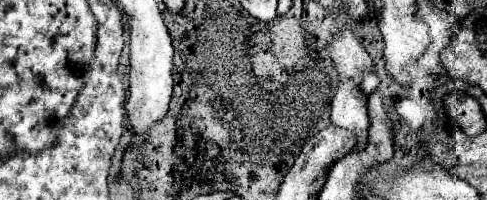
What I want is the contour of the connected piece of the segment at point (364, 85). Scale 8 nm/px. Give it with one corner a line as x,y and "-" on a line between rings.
369,71
369,73
365,73
365,75
363,75
363,81
361,81
361,85
359,85
359,87
361,87
361,91
363,91
363,93
367,93
367,95
369,95
369,93
373,93
373,91
379,87
379,83
381,83
379,75
377,75
375,71

